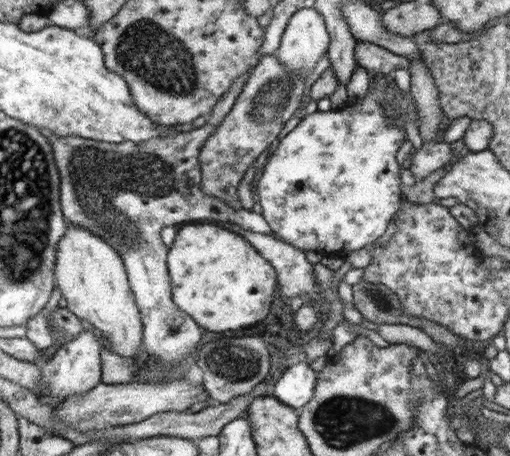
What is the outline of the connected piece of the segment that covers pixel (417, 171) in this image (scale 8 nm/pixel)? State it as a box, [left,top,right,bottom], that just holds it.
[406,140,451,182]

